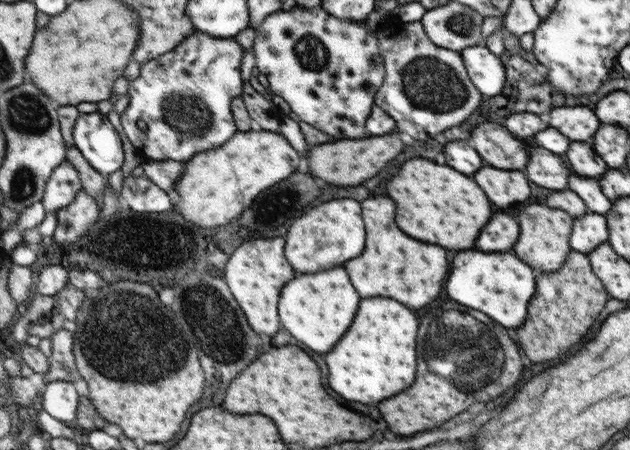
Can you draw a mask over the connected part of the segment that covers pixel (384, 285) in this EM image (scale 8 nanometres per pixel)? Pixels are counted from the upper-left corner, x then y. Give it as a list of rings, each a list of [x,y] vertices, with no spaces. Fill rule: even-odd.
[[[387,196],[367,198],[361,202],[363,220],[367,228],[367,242],[361,256],[345,262],[353,288],[361,298],[387,296],[409,308],[423,308],[433,302],[443,290],[443,282],[449,272],[447,250],[437,244],[425,244],[403,234],[395,224],[395,202]]]

